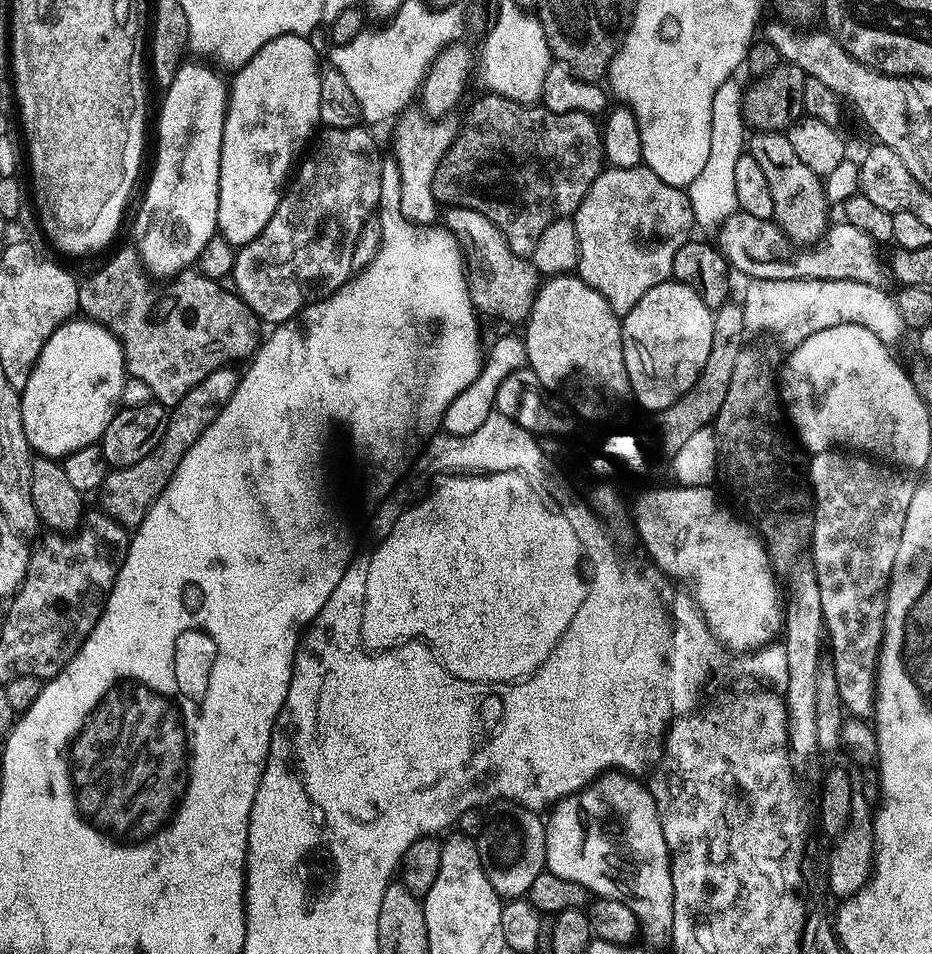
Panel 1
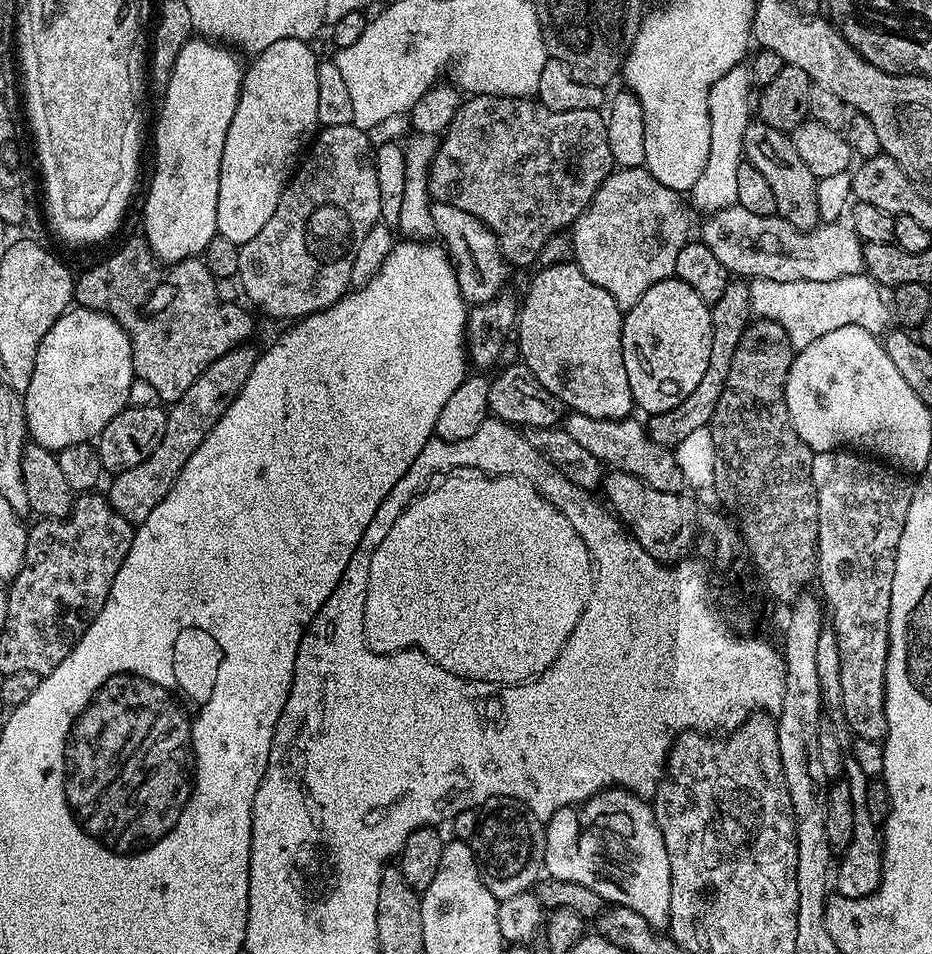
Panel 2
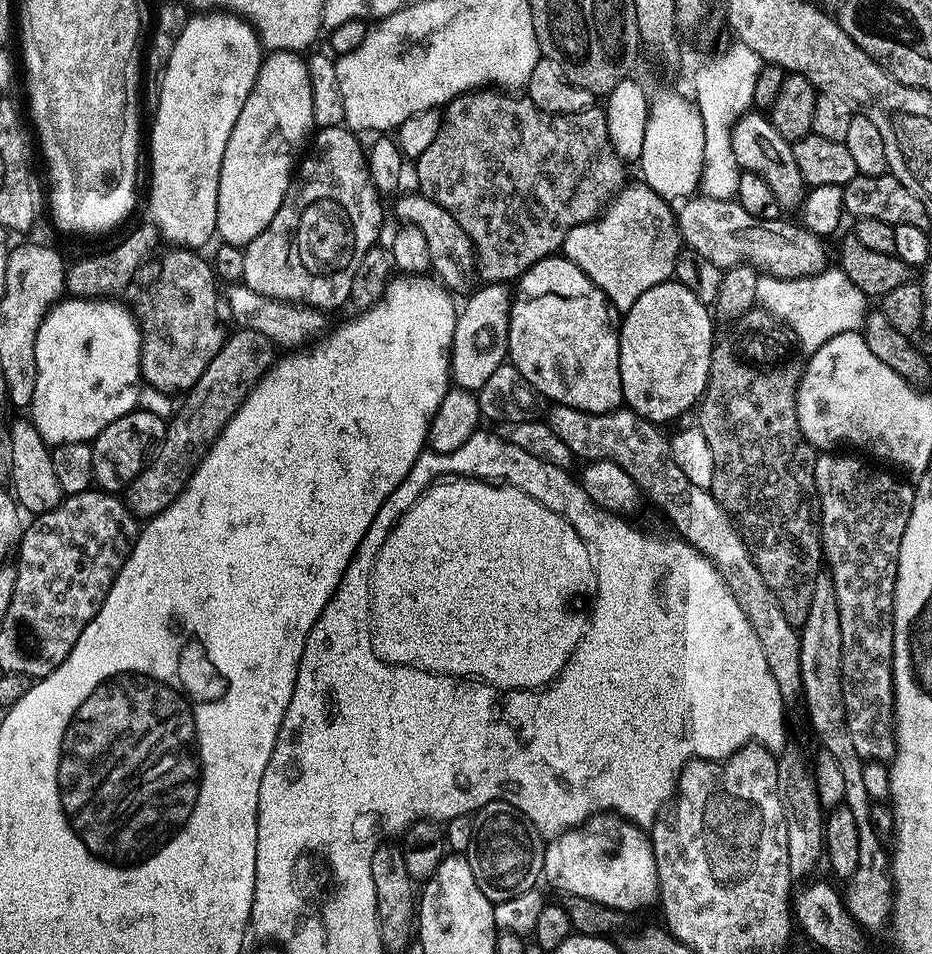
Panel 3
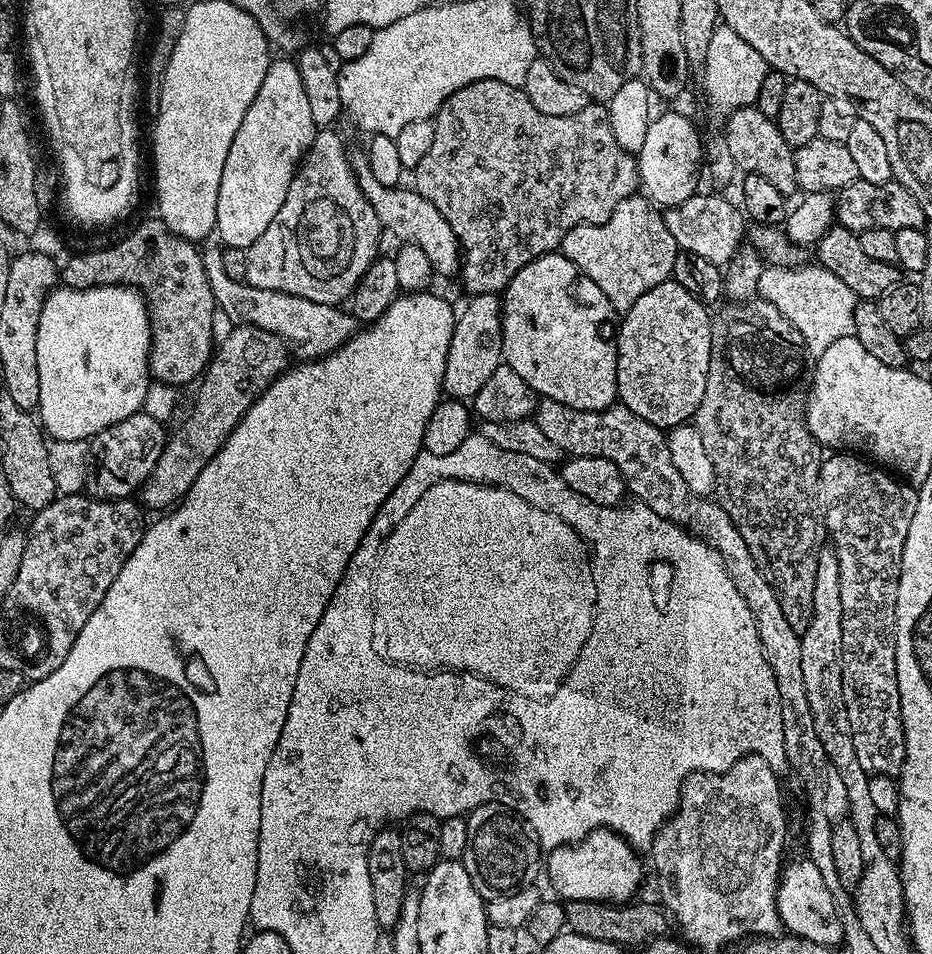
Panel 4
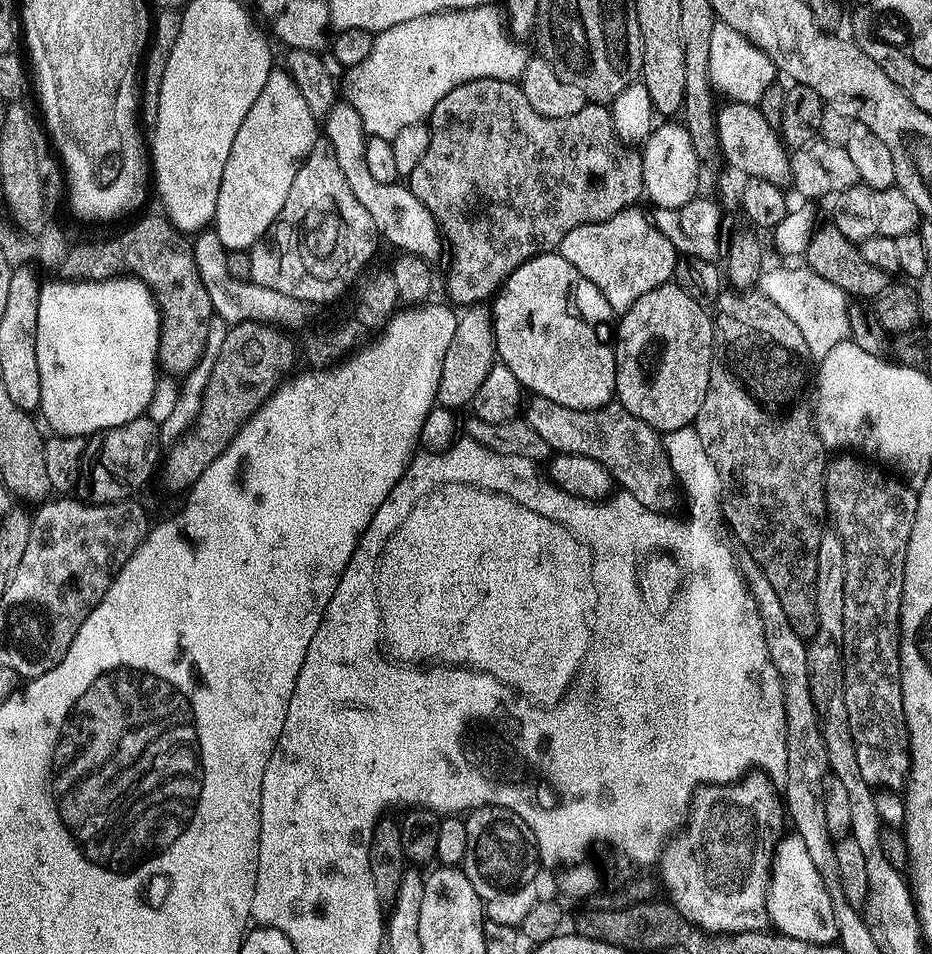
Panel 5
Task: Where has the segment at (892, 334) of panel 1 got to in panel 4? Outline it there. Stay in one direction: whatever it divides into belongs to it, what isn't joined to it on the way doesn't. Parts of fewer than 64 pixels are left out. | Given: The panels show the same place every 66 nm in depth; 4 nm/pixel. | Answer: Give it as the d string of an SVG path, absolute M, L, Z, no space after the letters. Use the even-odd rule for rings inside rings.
M819 266L804 268L765 267L760 279L759 295L768 300L798 330L804 340L807 355L818 358L826 350L826 346L834 346L838 338L855 336L856 306L858 298L842 278L830 274Z

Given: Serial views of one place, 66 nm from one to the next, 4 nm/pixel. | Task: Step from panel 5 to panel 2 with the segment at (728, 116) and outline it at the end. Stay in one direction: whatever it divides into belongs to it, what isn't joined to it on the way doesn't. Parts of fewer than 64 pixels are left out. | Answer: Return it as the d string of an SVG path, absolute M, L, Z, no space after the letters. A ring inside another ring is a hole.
M759 122L749 123L744 135L744 160L753 164L773 188L776 215L799 232L810 232L821 223L816 197L818 181L814 174L810 174L810 169L804 165L802 158L798 158L798 150L794 150L791 139L785 133Z

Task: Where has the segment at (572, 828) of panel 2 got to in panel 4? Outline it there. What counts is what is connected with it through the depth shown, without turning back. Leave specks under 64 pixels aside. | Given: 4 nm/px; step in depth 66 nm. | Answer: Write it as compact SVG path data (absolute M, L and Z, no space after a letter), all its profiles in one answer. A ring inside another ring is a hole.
M605 827L597 828L585 840L578 840L562 848L553 848L546 856L546 876L554 883L572 884L584 880L580 888L589 900L624 902L640 884L644 868L640 865L637 849L618 832Z

